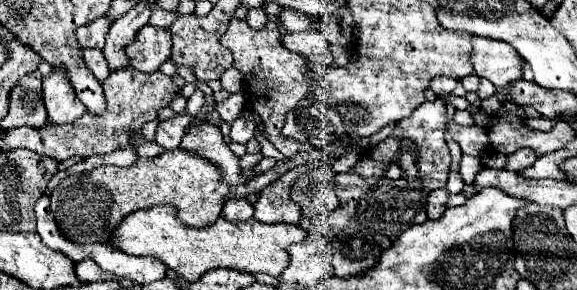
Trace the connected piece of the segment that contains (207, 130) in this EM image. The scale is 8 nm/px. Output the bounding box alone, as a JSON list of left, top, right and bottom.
[180,121,250,185]

